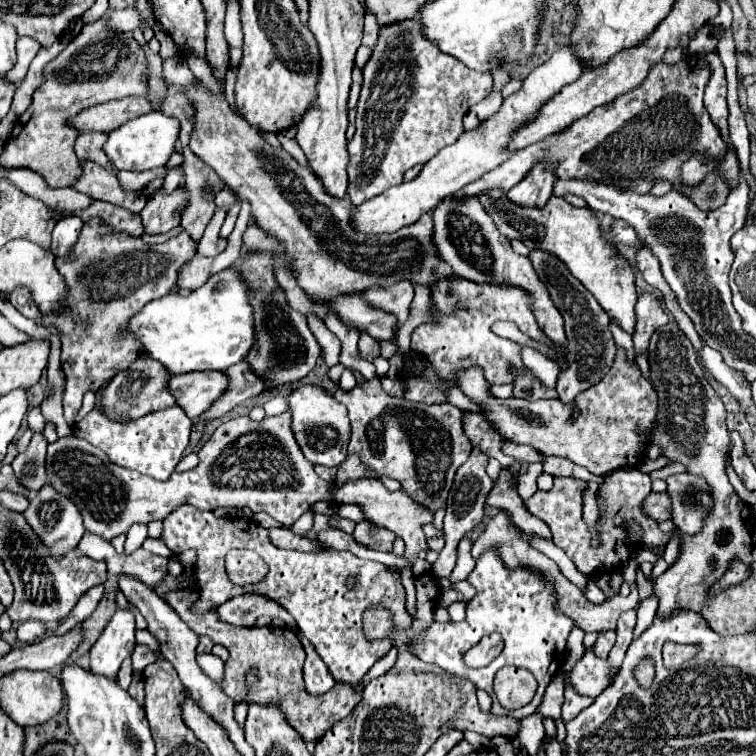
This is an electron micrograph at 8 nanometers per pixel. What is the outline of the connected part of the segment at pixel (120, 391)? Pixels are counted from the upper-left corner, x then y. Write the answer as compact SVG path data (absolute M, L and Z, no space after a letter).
M150 356L136 358L136 362L132 366L128 366L126 370L120 370L106 386L104 400L102 400L104 412L110 418L122 420L122 418L140 418L148 412L176 406L176 398L170 392L170 378L172 378L172 374L154 358L150 358Z

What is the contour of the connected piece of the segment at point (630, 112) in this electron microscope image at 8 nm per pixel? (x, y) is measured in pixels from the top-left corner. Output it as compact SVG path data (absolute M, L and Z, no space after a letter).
M696 56L682 58L676 64L660 64L644 84L640 84L634 92L628 92L606 106L598 106L584 118L576 120L568 130L558 136L550 136L540 144L526 146L518 150L508 162L490 170L464 190L456 192L456 198L462 196L478 196L492 188L502 188L508 192L528 170L542 158L554 162L554 170L562 180L590 180L598 184L616 186L620 190L632 190L636 194L648 194L652 186L660 180L672 182L672 190L692 200L698 208L712 210L720 208L728 198L728 184L720 182L718 186L708 186L708 192L720 192L716 198L706 200L708 192L700 186L688 186L680 180L680 168L688 158L702 156L720 160L724 158L724 140L720 130L710 120L708 110L702 102L704 88L710 80L708 62L700 62Z

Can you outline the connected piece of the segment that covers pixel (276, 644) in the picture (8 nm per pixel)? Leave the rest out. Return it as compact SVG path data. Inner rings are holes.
M184 588L178 592L166 592L164 598L168 600L170 606L174 606L176 614L188 624L190 630L196 634L208 634L216 644L222 644L230 650L230 660L226 662L224 670L224 682L222 690L234 700L252 700L256 704L276 704L278 710L284 712L288 724L302 736L304 742L320 740L320 736L340 718L348 716L348 712L354 710L354 706L360 702L360 696L350 690L348 684L338 684L334 690L320 698L312 698L304 690L304 680L302 680L302 664L304 664L304 648L298 640L298 636L290 628L274 628L274 626L264 626L264 628L246 628L246 626L232 626L228 622L222 622L216 616L216 608L210 608L204 614L196 614L192 610L196 598L194 590ZM256 666L258 668L258 684L246 692L246 670Z

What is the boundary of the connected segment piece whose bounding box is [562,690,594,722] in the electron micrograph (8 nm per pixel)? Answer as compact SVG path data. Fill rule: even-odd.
M566 690L564 704L562 704L562 720L570 722L572 718L576 718L576 714L580 714L580 710L588 708L592 702L594 702L592 698L584 698L584 696L576 694L574 690Z

